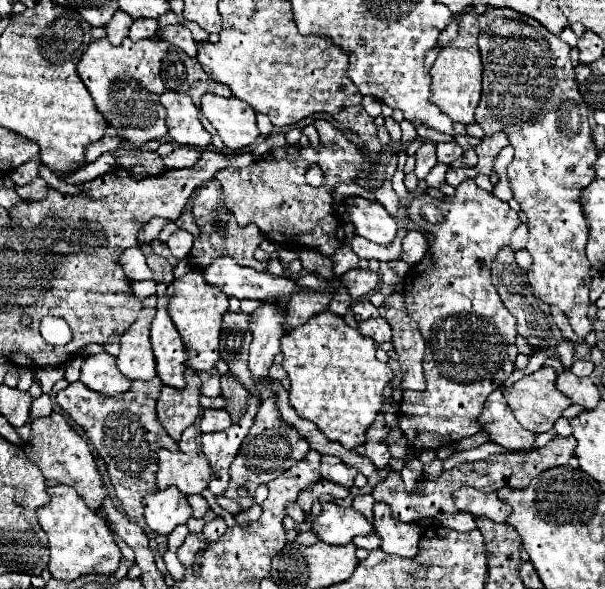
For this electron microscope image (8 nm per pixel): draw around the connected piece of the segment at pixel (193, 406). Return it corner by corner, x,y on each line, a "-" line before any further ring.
187,368
185,380
187,386
183,390
163,386
161,396
157,400
157,416
175,442
179,442
179,436
183,434
185,428
195,424
201,412
201,404
199,404
201,378
193,368

